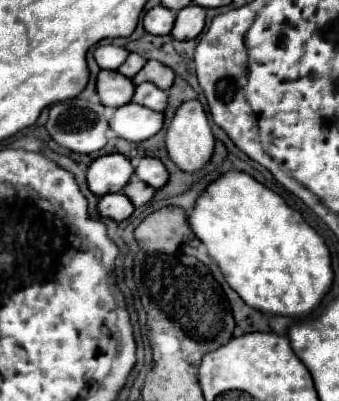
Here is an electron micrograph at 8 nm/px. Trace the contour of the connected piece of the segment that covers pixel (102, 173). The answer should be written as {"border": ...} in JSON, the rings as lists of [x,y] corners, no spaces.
{"border":[[[123,154],[99,156],[87,168],[87,186],[95,196],[121,192],[133,176],[133,166]]]}

